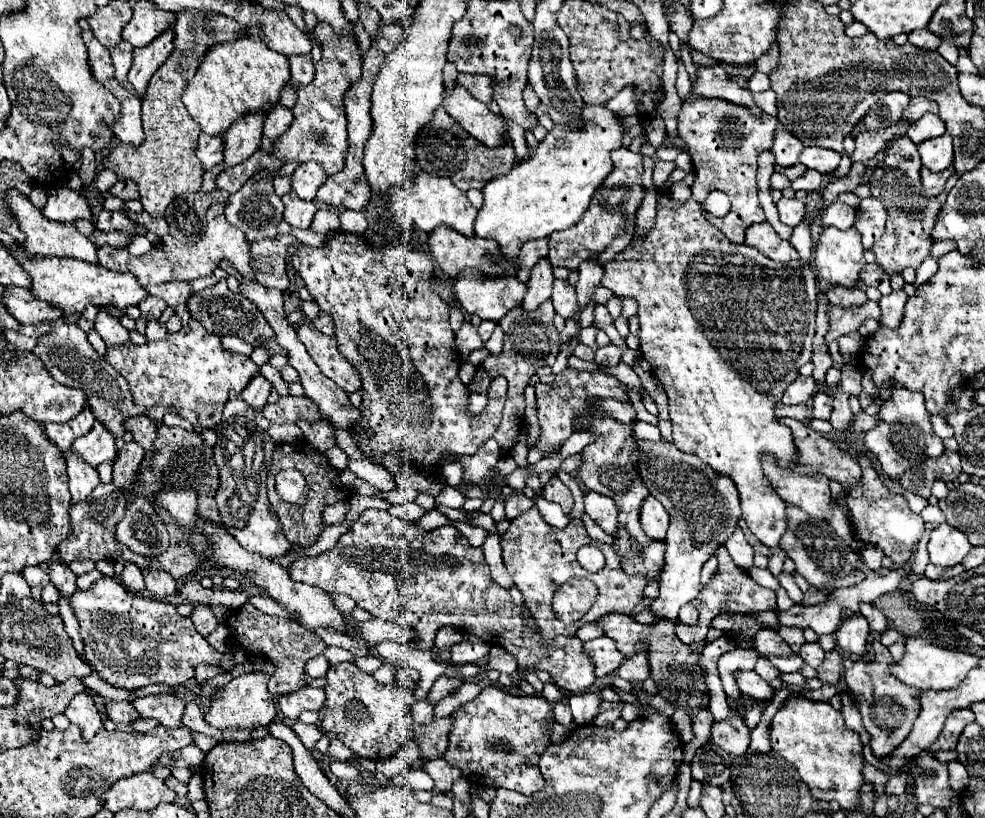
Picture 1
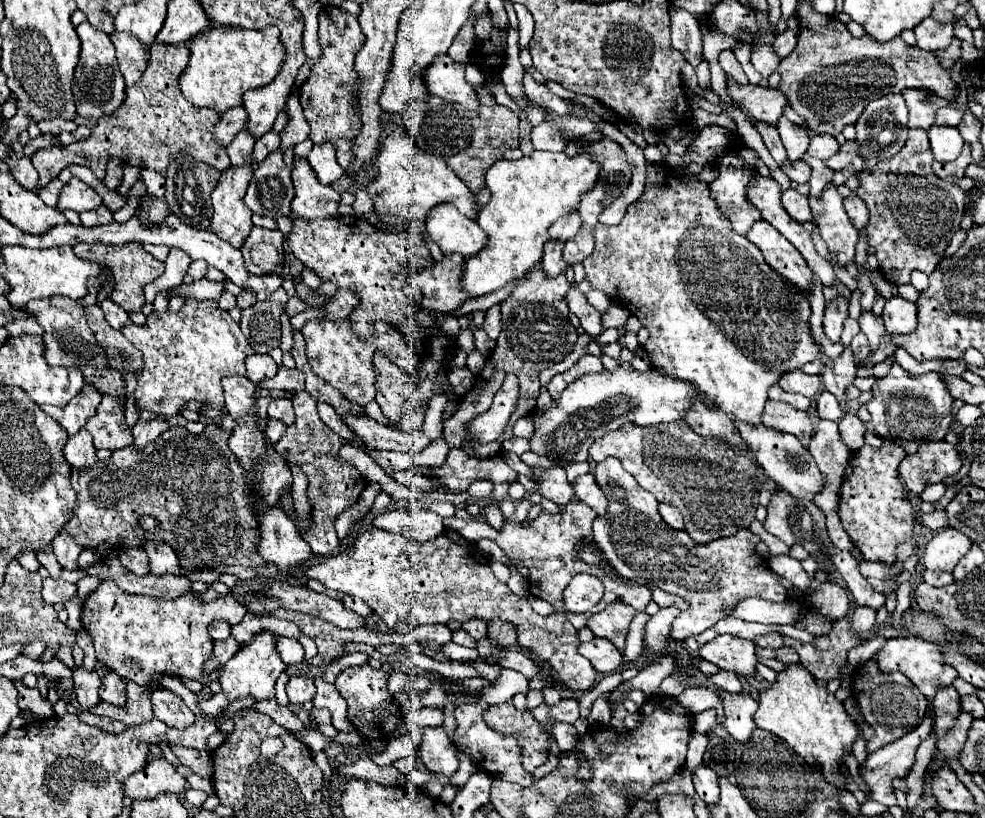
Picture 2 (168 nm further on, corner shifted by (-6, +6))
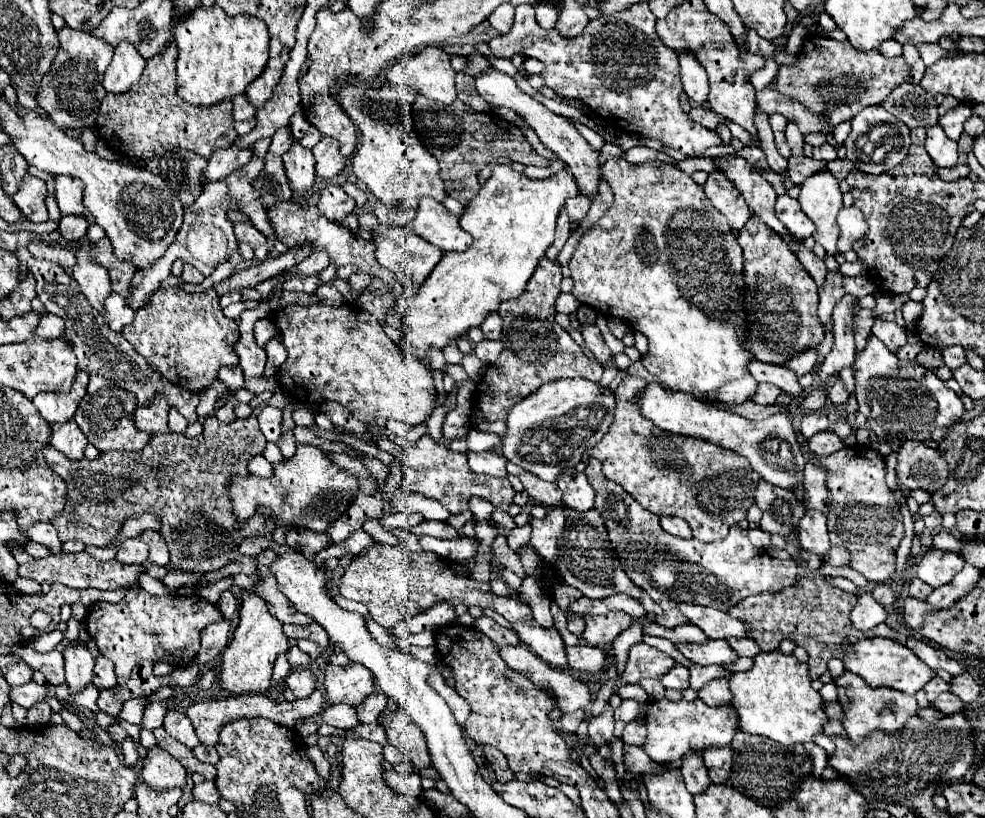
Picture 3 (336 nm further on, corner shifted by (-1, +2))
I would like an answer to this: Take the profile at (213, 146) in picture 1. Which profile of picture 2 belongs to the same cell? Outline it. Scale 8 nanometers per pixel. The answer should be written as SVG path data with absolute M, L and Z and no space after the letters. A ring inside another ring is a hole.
M237 106L235 110L227 110L227 114L223 114L215 126L217 142L227 146L237 136L237 132L243 130L245 124L247 124L247 110L243 110L243 106Z

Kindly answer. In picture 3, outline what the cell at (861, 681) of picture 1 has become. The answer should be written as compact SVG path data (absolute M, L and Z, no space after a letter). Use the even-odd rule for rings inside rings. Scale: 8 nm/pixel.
M844 672L838 680L838 702L844 708L844 728L848 732L848 738L858 746L862 744L872 732L882 730L884 734L894 734L898 730L902 730L906 726L906 722L914 716L918 716L918 706L916 706L916 698L908 696L900 690L894 688L872 688L866 680L862 680L862 676L852 674L852 672Z

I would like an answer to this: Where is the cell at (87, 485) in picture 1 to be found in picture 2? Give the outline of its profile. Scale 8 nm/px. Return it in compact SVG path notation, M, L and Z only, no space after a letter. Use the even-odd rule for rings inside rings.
M81 428L75 436L69 436L65 448L63 448L65 460L73 468L89 468L97 462L95 446L91 442L91 434L87 434L85 428Z

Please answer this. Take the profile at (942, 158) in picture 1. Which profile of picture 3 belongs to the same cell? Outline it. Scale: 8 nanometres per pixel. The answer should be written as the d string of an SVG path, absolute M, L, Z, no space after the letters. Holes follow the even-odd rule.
M932 126L926 130L926 152L934 160L936 166L956 166L958 152L956 152L956 142L946 138L944 130L940 126Z

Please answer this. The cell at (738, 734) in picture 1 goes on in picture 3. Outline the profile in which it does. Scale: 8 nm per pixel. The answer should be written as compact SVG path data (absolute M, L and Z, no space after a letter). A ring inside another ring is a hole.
M728 680L708 682L702 690L698 690L698 698L708 706L732 706L732 694L728 688Z

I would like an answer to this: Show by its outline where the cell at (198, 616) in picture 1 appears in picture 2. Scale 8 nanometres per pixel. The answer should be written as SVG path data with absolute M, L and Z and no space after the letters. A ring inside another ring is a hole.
M215 620L215 622L211 622L211 626L209 626L209 634L211 634L211 638L213 638L215 642L225 640L225 638L231 636L231 626L229 626L227 622L223 622L223 620Z

